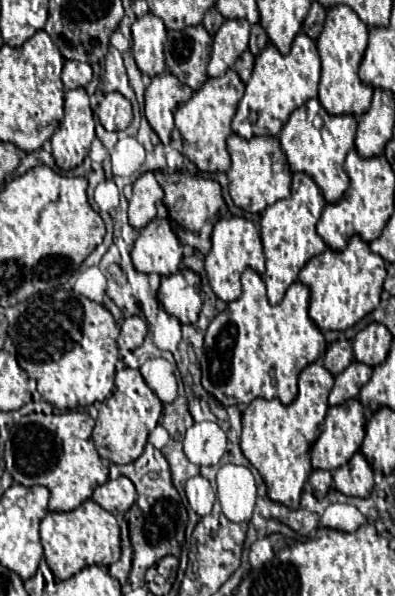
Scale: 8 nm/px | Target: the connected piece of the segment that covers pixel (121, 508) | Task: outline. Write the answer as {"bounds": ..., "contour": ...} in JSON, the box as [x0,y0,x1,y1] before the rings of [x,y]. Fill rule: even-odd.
{"bounds":[91,477,137,515],"contour":[[[119,477],[99,485],[93,491],[91,499],[99,503],[103,509],[107,509],[109,513],[123,515],[137,501],[137,493],[135,493],[135,485],[127,477]]]}

